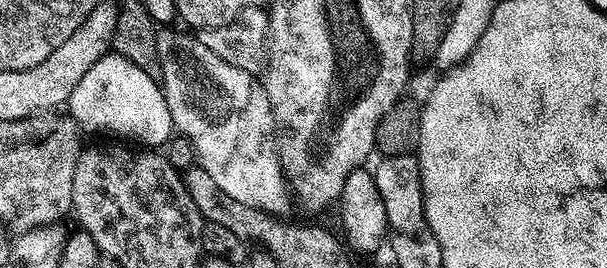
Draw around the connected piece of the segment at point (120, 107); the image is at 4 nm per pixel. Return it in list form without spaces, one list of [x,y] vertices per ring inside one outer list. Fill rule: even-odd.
[[[108,53],[85,73],[70,96],[67,109],[70,118],[84,130],[117,133],[144,141],[144,146],[153,149],[164,146],[175,131],[165,94],[158,80],[116,53]]]

